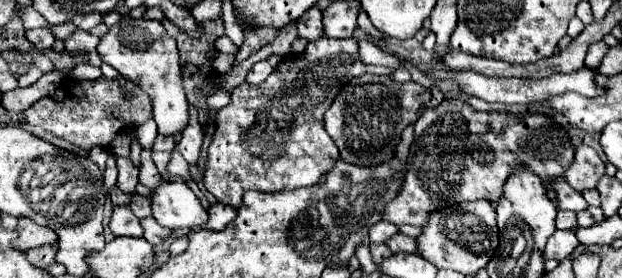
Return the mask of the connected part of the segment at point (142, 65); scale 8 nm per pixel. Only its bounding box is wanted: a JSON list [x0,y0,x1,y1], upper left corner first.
[97,17,187,135]

